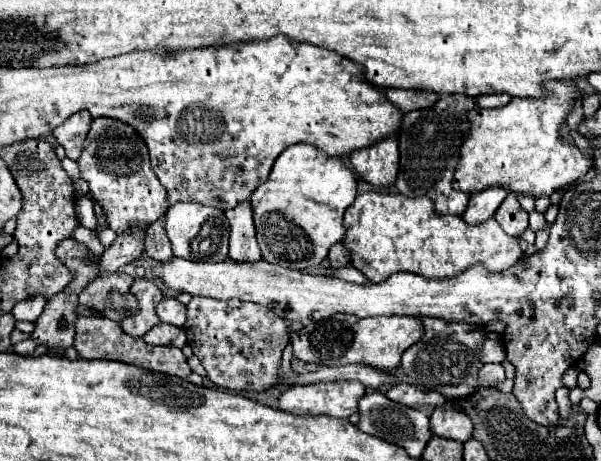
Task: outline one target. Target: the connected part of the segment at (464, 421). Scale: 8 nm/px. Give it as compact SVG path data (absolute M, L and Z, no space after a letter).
M448 402L438 406L432 412L430 430L432 430L432 436L450 438L450 440L458 440L458 442L466 442L468 438L472 438L470 418L462 410L452 408Z

